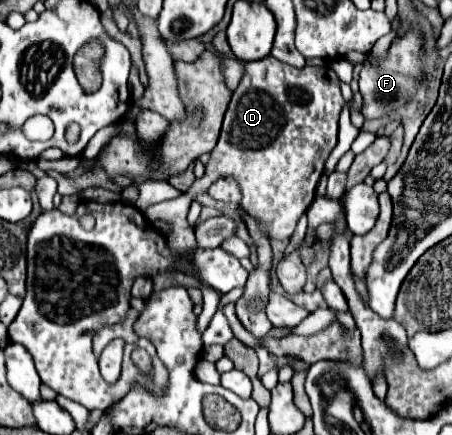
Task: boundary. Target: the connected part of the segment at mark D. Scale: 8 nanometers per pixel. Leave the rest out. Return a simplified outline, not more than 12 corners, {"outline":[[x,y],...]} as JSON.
{"outline":[[247,62],[219,142],[186,193],[151,204],[179,270],[189,204],[235,176],[241,208],[291,238],[337,144],[345,100],[327,66]]}

